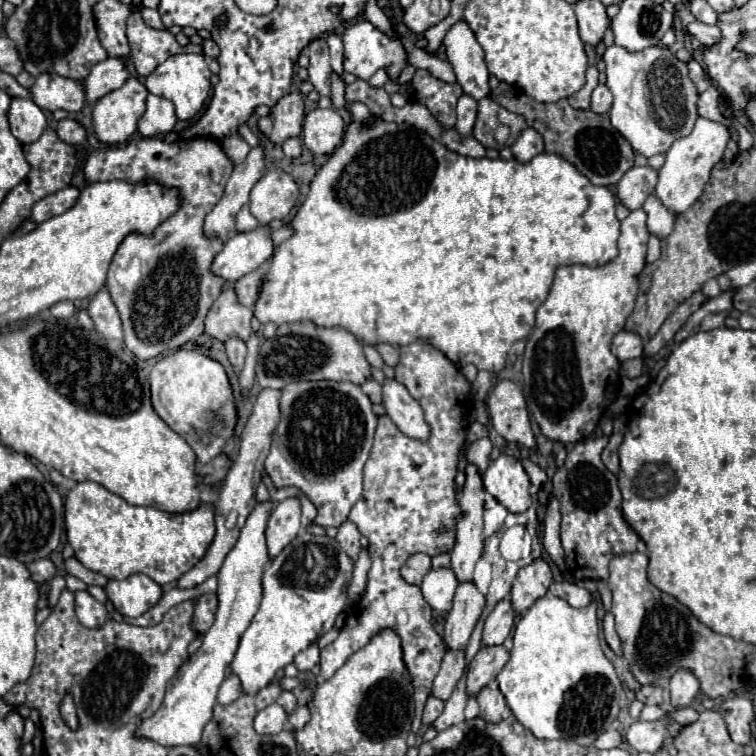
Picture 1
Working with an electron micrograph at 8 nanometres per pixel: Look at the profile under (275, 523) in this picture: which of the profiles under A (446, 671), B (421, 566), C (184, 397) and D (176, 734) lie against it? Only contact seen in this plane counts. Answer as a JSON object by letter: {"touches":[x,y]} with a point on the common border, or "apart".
{"A":"apart","B":"apart","C":"apart","D":{"touches":[265,534]}}

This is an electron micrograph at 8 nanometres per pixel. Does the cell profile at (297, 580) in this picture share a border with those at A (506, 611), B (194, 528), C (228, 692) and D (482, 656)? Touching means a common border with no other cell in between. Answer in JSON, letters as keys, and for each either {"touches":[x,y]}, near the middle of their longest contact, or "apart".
{"A":"apart","B":"apart","C":{"touches":[238,680]},"D":"apart"}

